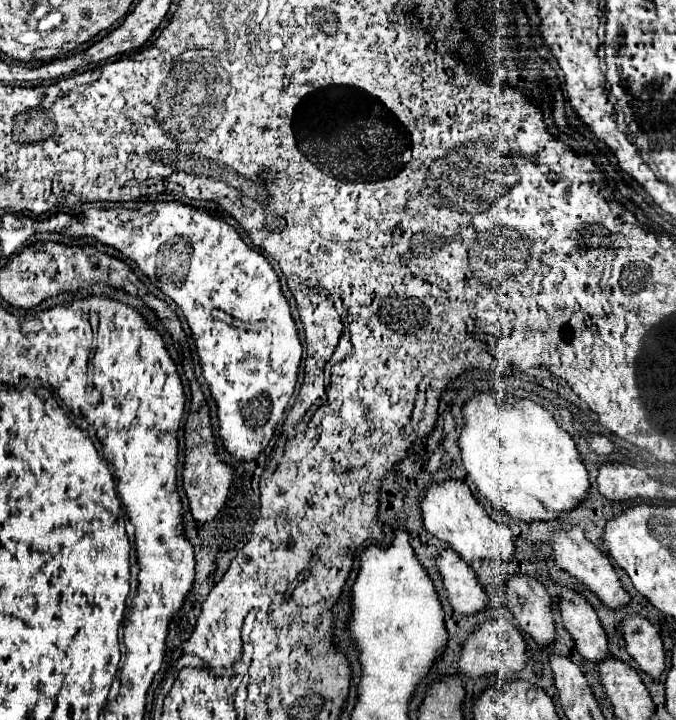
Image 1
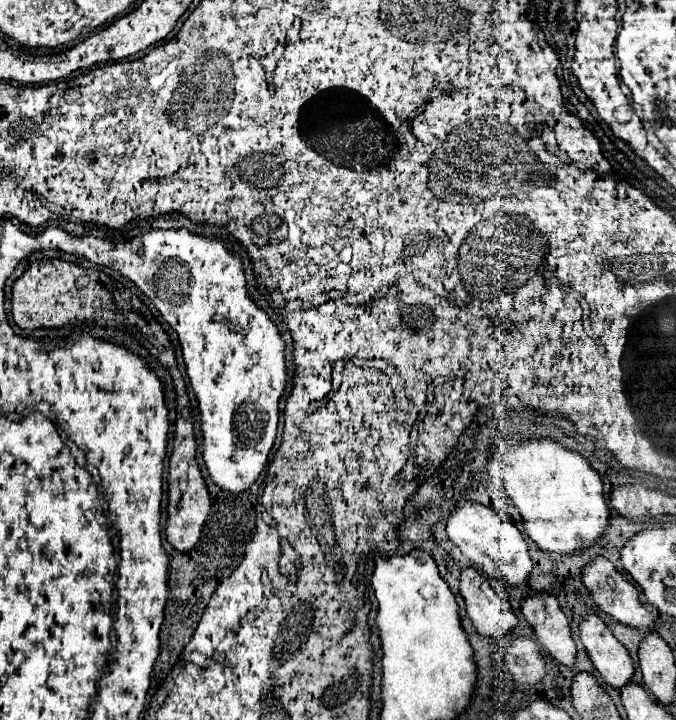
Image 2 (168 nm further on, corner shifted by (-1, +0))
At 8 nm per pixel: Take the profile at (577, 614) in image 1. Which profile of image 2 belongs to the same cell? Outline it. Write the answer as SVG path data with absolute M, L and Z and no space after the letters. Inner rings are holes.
M586 615L580 625L580 639L606 685L622 689L632 681L634 661L628 649L612 635L598 615Z

